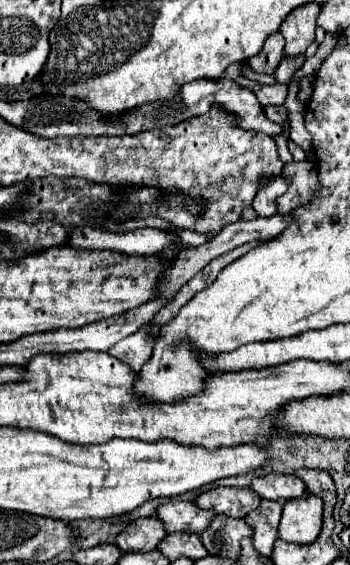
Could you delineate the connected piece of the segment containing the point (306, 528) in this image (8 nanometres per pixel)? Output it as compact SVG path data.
M314 494L284 504L278 526L280 538L296 544L314 544L322 528L322 500Z

